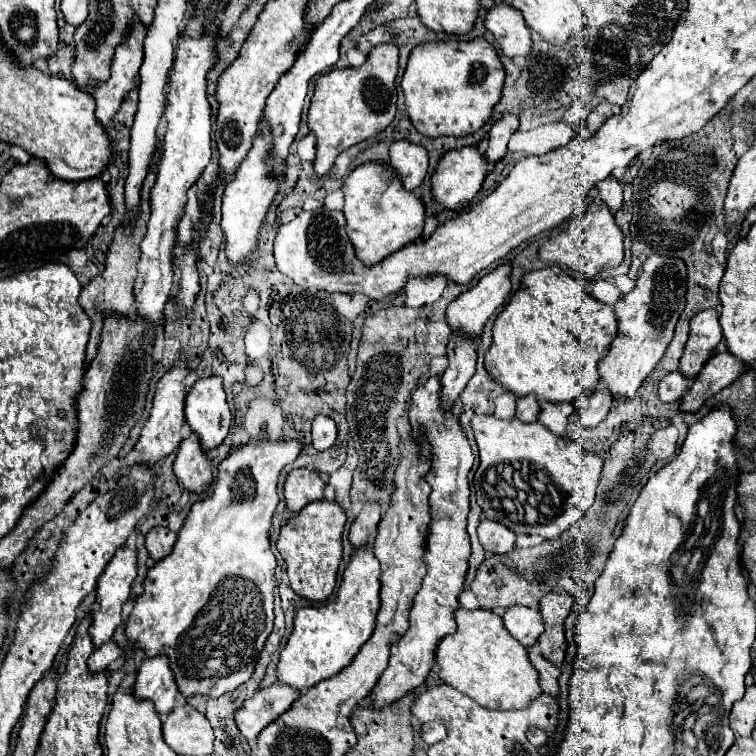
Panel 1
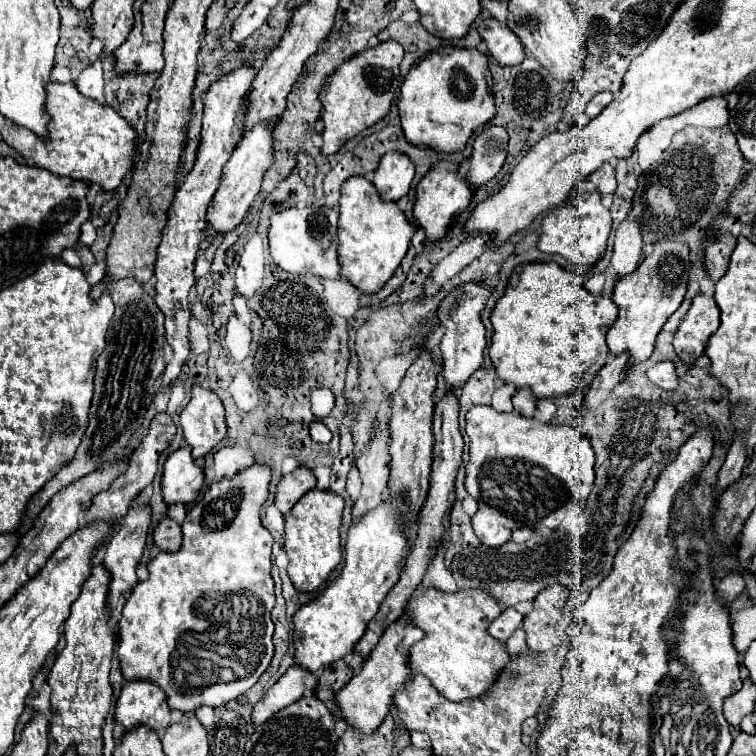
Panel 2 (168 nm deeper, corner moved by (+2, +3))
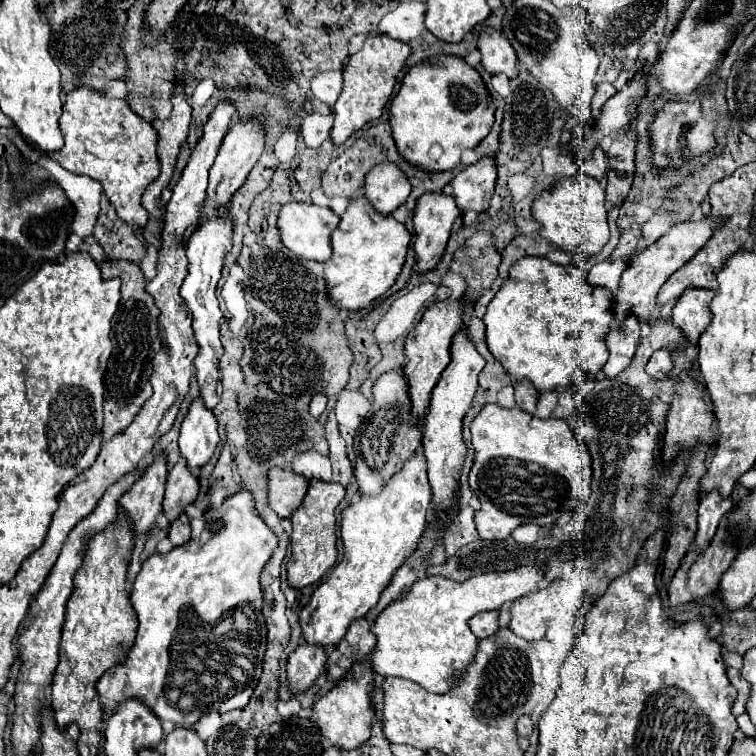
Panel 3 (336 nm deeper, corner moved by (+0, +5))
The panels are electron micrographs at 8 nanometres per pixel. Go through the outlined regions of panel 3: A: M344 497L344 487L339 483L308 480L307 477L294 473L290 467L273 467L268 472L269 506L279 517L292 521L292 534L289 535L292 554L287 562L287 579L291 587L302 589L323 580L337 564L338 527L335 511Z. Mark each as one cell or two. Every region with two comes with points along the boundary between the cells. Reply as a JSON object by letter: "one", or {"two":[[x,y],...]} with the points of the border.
{"A":{"two":[[309,480],[305,494],[290,514],[290,517]]}}

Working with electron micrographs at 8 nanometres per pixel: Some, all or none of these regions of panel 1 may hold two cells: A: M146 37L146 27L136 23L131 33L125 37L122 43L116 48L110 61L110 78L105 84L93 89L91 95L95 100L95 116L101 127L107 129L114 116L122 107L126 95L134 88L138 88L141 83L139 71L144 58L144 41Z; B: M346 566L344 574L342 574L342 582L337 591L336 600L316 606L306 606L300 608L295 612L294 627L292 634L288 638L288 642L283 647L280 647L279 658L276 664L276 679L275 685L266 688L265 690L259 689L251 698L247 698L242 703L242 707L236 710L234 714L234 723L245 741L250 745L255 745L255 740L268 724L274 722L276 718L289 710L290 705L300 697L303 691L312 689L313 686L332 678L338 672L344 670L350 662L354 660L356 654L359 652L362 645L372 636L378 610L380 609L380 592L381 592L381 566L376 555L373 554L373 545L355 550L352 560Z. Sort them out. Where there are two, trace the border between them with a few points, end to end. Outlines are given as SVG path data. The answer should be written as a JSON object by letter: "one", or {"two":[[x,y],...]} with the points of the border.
{"A":"one","B":{"two":[[275,685],[285,684],[300,693]]}}

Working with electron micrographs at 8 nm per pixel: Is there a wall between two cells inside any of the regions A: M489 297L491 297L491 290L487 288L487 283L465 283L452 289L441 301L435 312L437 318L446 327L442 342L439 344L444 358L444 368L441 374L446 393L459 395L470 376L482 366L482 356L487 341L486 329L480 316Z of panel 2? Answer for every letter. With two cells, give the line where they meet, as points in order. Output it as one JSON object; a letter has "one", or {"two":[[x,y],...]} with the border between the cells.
{"A":"one"}

